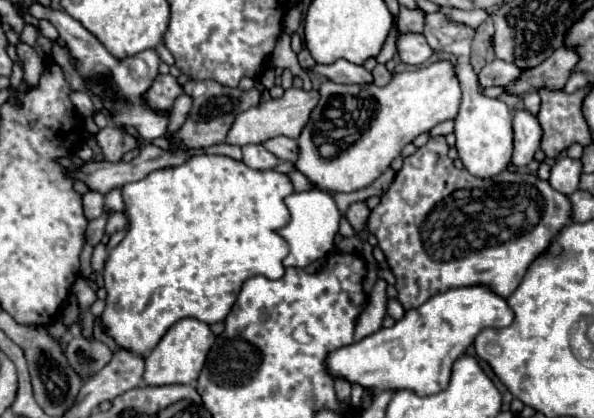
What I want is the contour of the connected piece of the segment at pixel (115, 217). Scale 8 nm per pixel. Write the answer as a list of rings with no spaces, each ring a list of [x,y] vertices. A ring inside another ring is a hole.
[[[116,211],[116,213],[112,213],[112,215],[110,215],[110,219],[108,219],[106,233],[108,233],[108,235],[112,235],[112,233],[116,233],[116,231],[124,231],[124,229],[126,229],[126,225],[128,225],[126,213]]]

